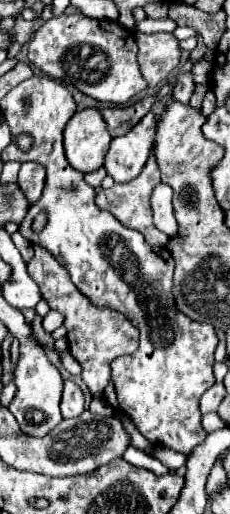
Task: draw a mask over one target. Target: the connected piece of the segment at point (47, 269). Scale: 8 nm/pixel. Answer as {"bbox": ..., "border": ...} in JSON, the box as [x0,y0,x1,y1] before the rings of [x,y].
{"bbox":[27,249,139,397],"border":[[[45,249],[35,251],[33,259],[27,263],[27,271],[35,279],[35,283],[41,287],[41,295],[49,303],[49,307],[53,311],[59,311],[65,317],[63,325],[67,329],[69,351],[77,359],[77,363],[83,367],[81,377],[89,385],[91,393],[95,397],[101,395],[111,379],[111,367],[109,367],[111,361],[119,355],[127,355],[137,349],[137,345],[139,345],[137,329],[131,325],[131,321],[127,321],[125,315],[121,315],[117,311],[99,309],[99,307],[95,309],[95,305],[89,301],[89,297],[85,297],[73,285],[73,281],[65,273],[65,267],[61,263],[57,263],[55,257],[51,253],[47,253]]]}

